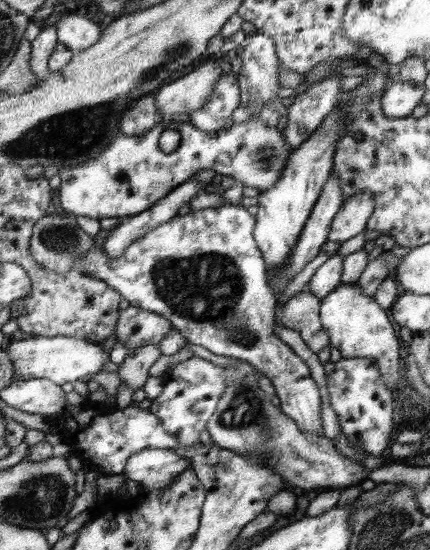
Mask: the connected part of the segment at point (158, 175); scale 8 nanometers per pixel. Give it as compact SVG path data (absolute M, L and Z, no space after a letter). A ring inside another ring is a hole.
M165 117L164 121L158 123L147 133L133 136L121 133L95 159L73 167L61 167L59 169L61 178L60 204L67 214L85 215L97 220L105 217L122 219L143 214L144 211L155 206L172 189L191 179L199 170L211 170L215 167L220 167L224 175L230 175L235 181L241 181L244 185L256 187L263 192L271 189L280 180L281 174L286 168L288 156L294 150L294 147L285 141L284 131L277 126L267 125L265 118L251 118L243 122L235 122L231 128L223 128L217 133L209 133L193 127L189 121L177 122ZM165 129L177 129L181 135L179 147L171 153L165 153L159 147L159 137Z

